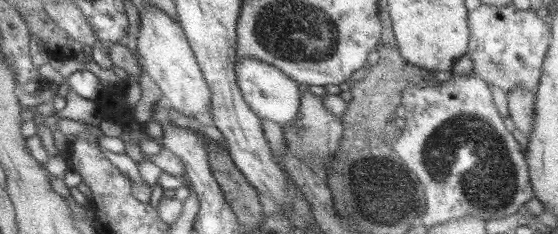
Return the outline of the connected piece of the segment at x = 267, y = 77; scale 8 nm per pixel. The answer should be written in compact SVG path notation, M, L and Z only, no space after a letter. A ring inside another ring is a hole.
M249 57L237 61L236 71L244 97L260 119L269 119L274 123L279 123L283 128L291 126L291 123L298 118L298 107L302 95L296 88L298 83L290 76L284 75L282 71L278 71L271 64L262 63L258 59Z

